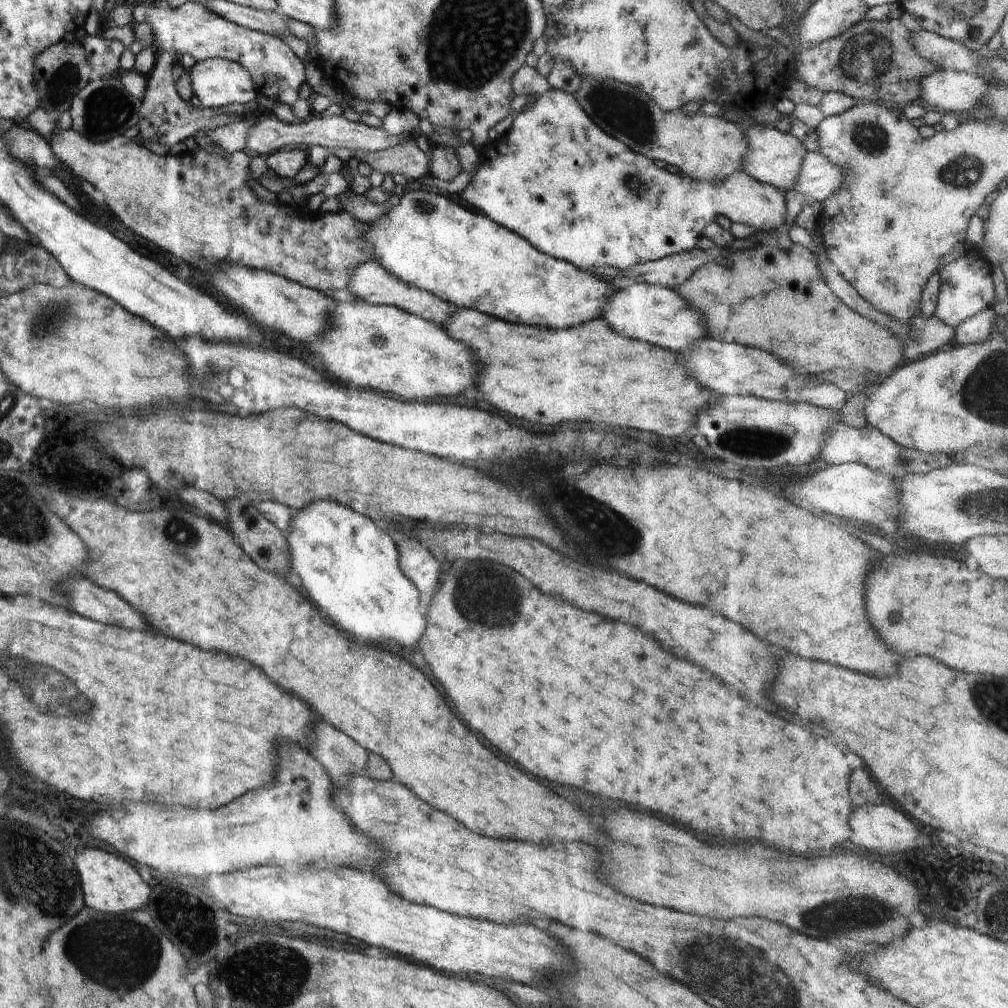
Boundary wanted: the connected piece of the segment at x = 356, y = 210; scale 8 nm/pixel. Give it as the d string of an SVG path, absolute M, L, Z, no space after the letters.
M352 191L345 193L342 194L344 196L340 196L340 201L343 202L343 209L365 223L374 222L382 215L389 213L390 208L398 206L401 200L401 196L394 193L386 204L372 204L364 194L356 194L353 199L353 196L349 195L350 193L353 194Z

